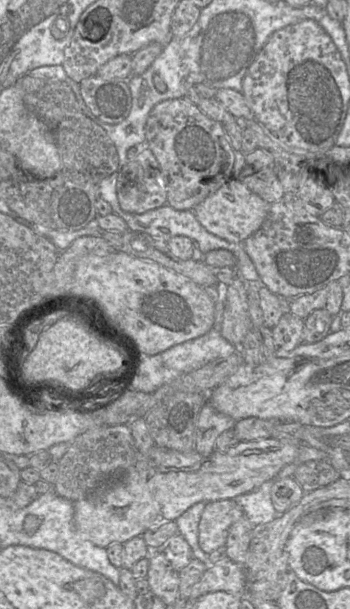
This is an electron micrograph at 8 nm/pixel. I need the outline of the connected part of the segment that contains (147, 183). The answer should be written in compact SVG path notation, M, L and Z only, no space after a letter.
M149 148L120 169L116 194L121 209L133 214L143 214L167 204L160 165Z

